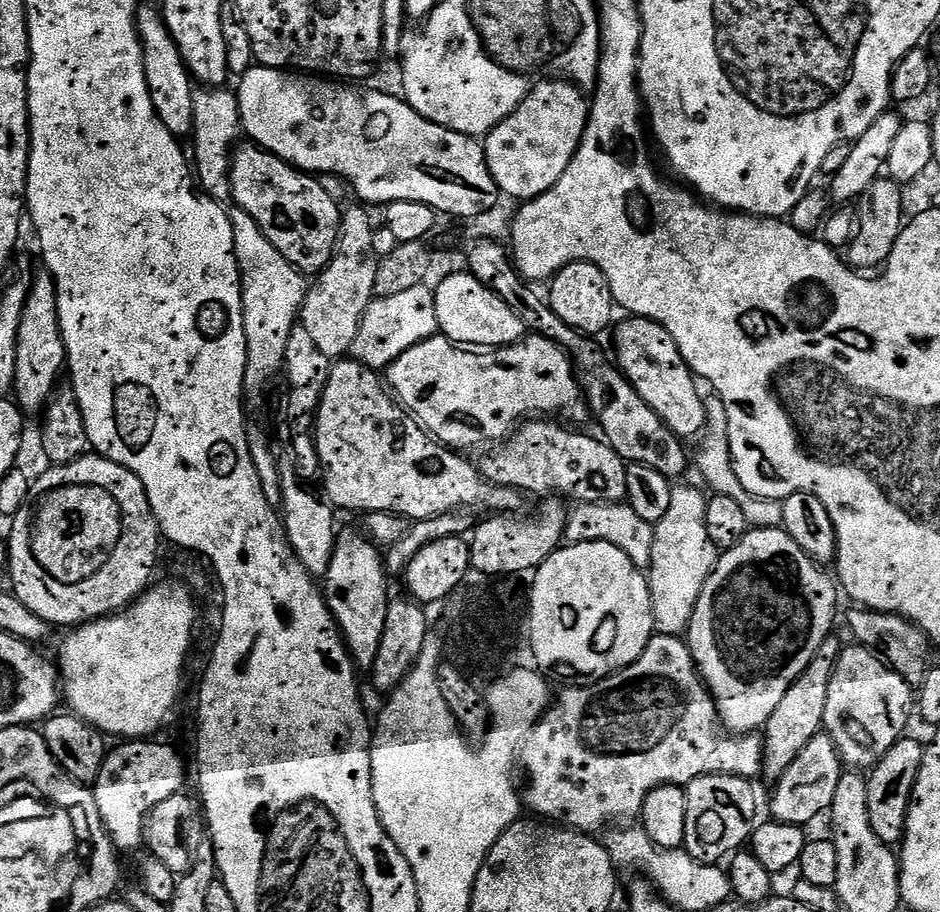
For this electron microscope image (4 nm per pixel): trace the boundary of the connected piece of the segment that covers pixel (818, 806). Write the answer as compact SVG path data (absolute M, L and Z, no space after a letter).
M827 734L810 738L810 742L802 746L798 758L794 758L794 762L786 770L786 774L775 781L776 793L772 796L771 819L778 824L808 826L811 820L818 819L823 812L825 815L832 807L834 793L838 791L838 782L845 771L838 750Z

